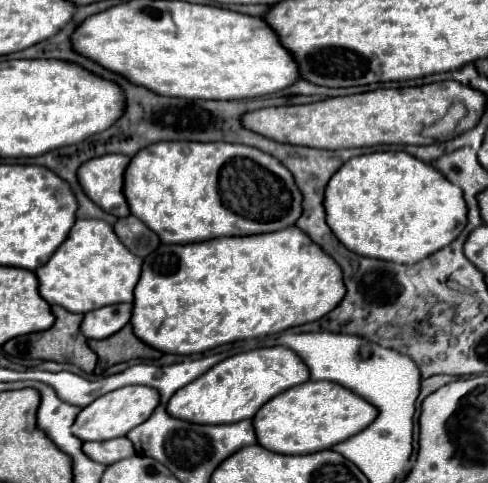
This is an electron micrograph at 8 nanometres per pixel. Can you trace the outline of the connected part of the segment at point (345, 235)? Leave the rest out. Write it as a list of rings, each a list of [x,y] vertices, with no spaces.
[[[405,151],[367,153],[347,161],[325,189],[327,225],[353,253],[363,257],[419,263],[447,247],[467,225],[467,205],[457,185]]]

